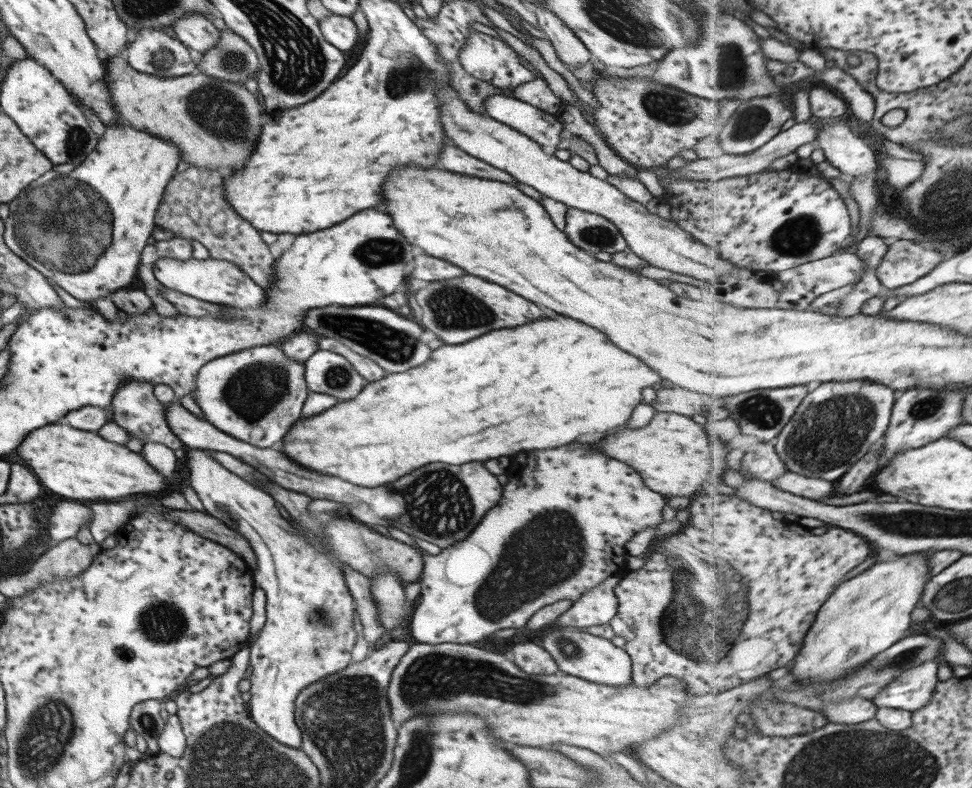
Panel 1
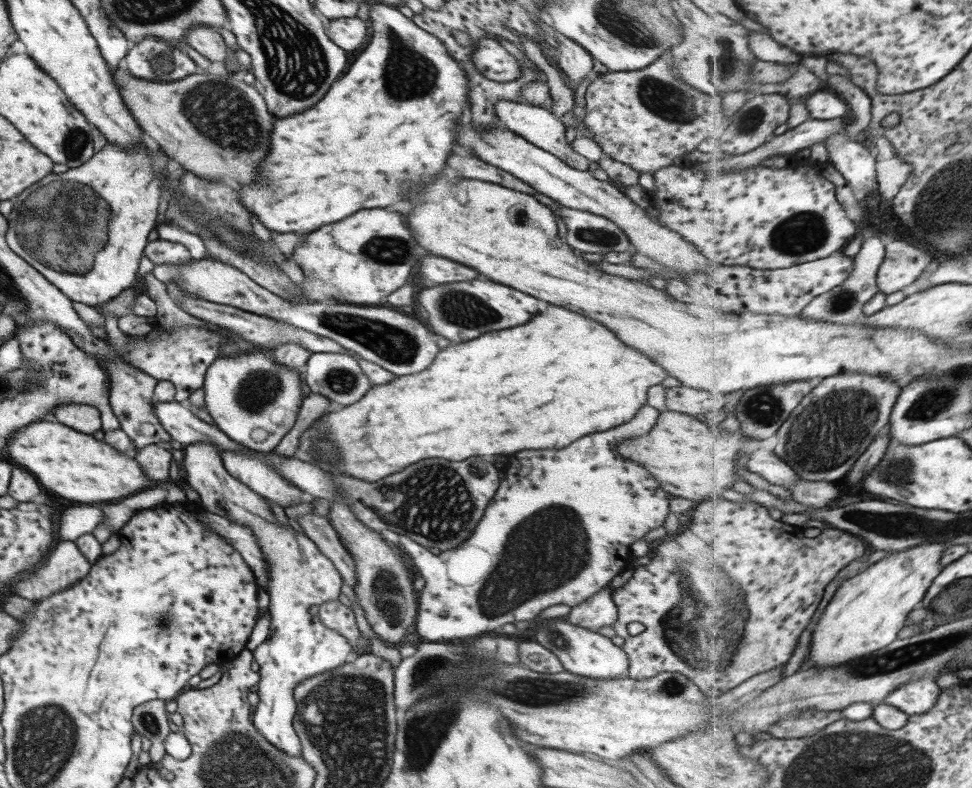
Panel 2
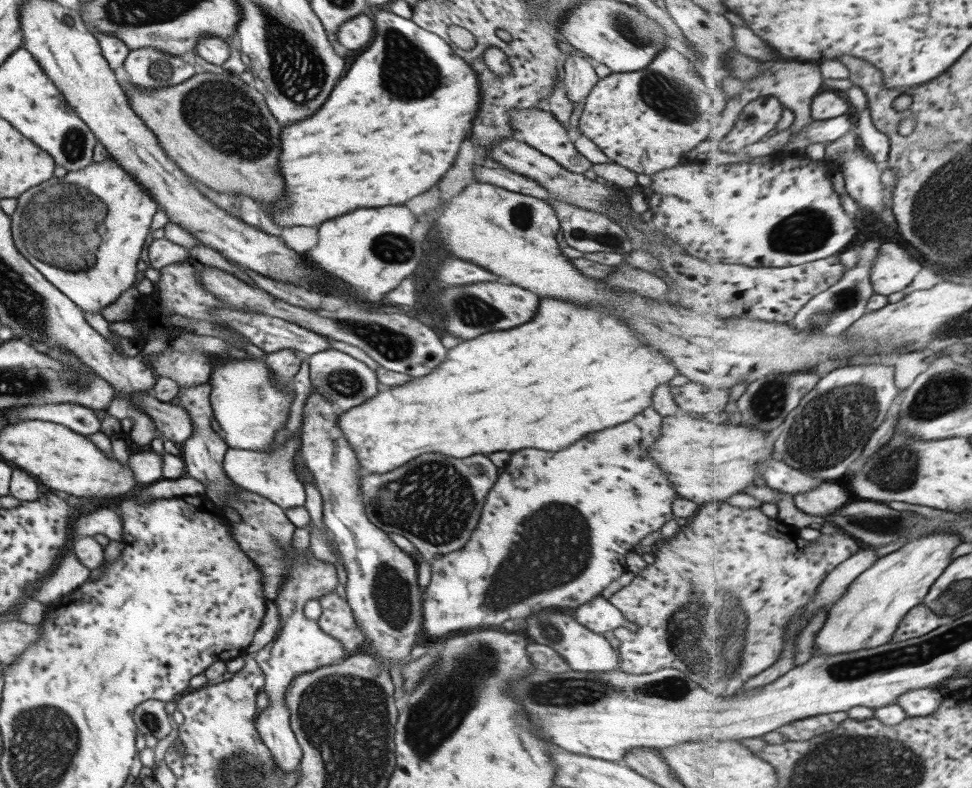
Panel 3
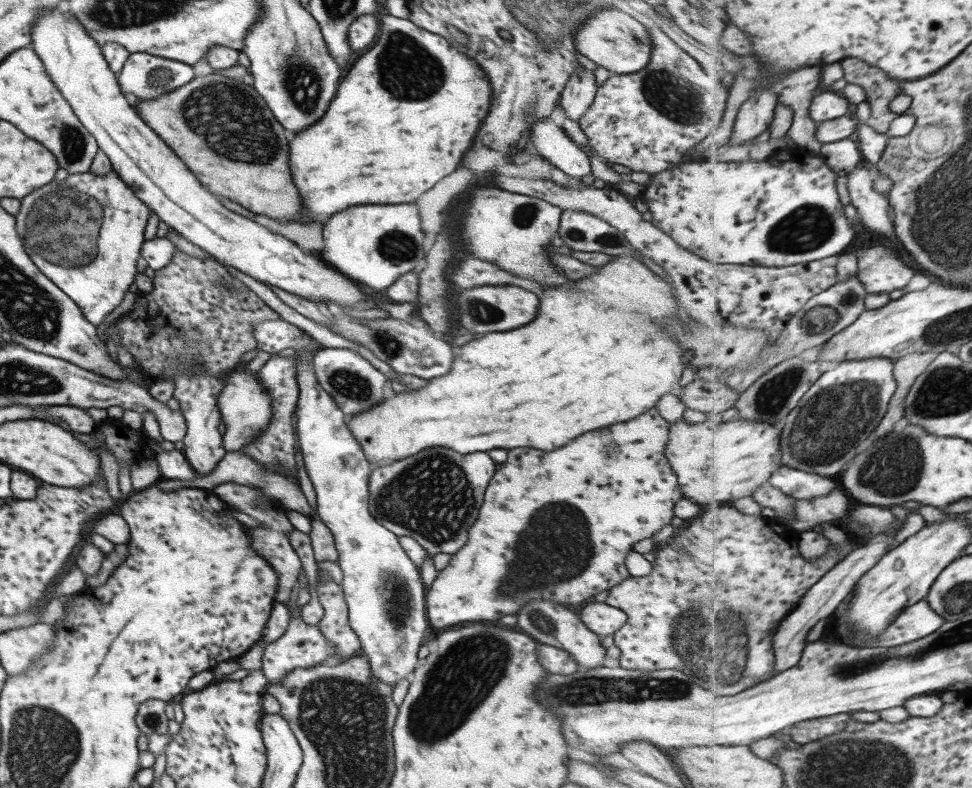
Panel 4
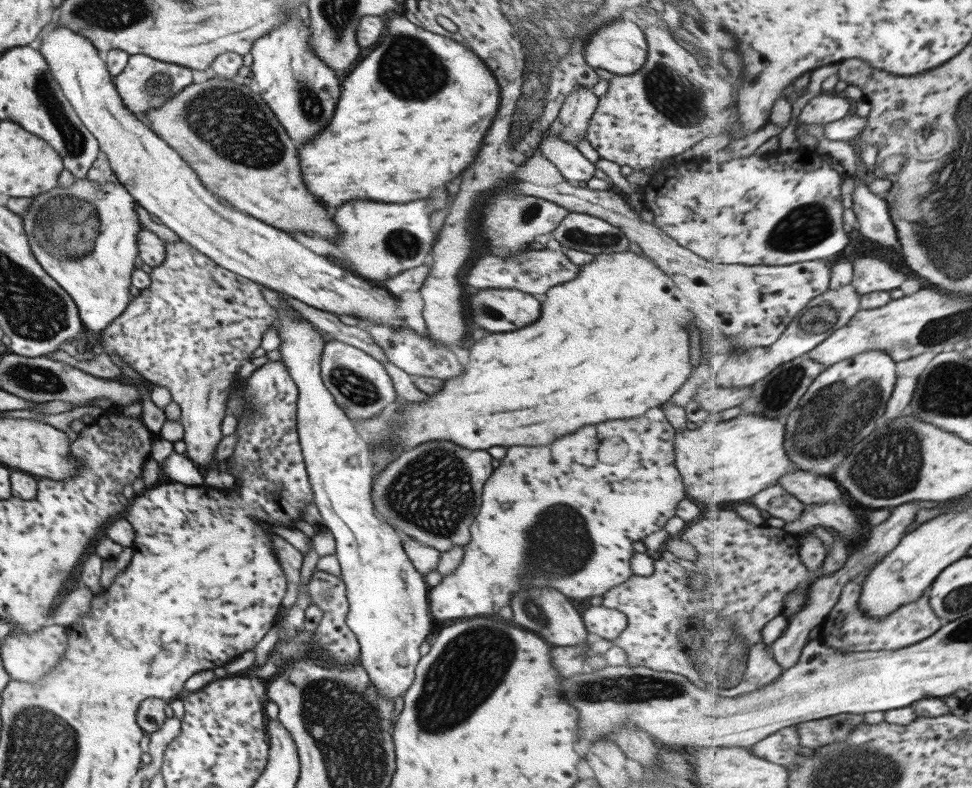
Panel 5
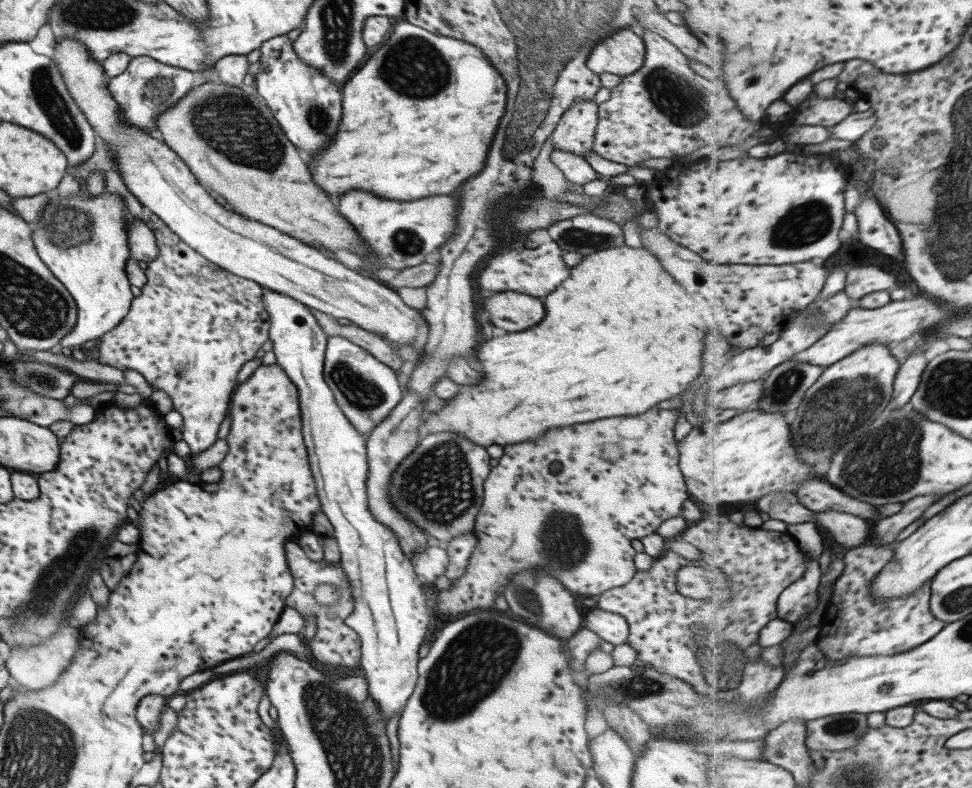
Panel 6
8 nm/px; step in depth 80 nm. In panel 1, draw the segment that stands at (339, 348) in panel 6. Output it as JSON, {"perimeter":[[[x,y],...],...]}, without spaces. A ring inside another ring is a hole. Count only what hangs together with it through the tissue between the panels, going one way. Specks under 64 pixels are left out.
{"perimeter":[[[317,349],[302,365],[308,390],[335,396],[339,402],[355,398],[365,383],[351,363],[333,351]]]}

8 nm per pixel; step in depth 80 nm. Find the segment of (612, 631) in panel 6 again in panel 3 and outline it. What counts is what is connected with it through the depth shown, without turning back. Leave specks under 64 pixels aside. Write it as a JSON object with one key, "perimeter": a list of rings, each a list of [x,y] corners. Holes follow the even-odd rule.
{"perimeter":[[[600,595],[575,608],[573,616],[581,626],[592,630],[595,634],[602,635],[603,632],[615,630],[618,626],[625,627],[631,632],[637,630],[633,622],[627,622],[621,616],[621,612]]]}

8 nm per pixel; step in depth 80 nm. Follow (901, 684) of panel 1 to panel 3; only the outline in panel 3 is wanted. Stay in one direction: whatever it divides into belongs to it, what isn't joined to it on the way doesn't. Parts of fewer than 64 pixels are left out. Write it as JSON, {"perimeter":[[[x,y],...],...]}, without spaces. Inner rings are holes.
{"perimeter":[[[921,688],[904,694],[896,704],[902,706],[909,717],[925,717],[938,712],[943,700],[939,688]]]}

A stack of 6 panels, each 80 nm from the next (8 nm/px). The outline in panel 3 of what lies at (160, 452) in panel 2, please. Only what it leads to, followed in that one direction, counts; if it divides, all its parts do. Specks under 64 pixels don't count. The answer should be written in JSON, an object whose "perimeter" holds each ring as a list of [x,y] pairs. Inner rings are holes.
{"perimeter":[[[150,448],[132,450],[128,456],[128,467],[133,473],[135,486],[151,485],[163,478],[161,456]]]}

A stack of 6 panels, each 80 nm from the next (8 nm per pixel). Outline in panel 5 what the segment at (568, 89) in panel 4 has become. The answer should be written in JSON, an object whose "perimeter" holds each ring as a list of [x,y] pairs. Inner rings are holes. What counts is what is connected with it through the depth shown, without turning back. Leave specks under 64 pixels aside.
{"perimeter":[[[580,86],[577,90],[570,90],[558,112],[558,120],[562,125],[557,133],[557,139],[569,144],[577,144],[585,139],[585,129],[591,115],[596,109],[598,98],[591,88]]]}

